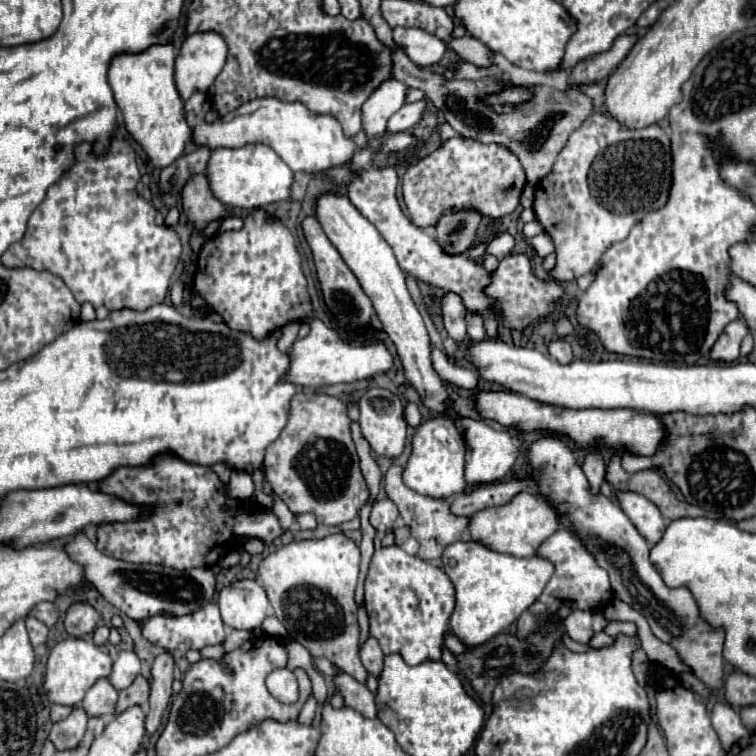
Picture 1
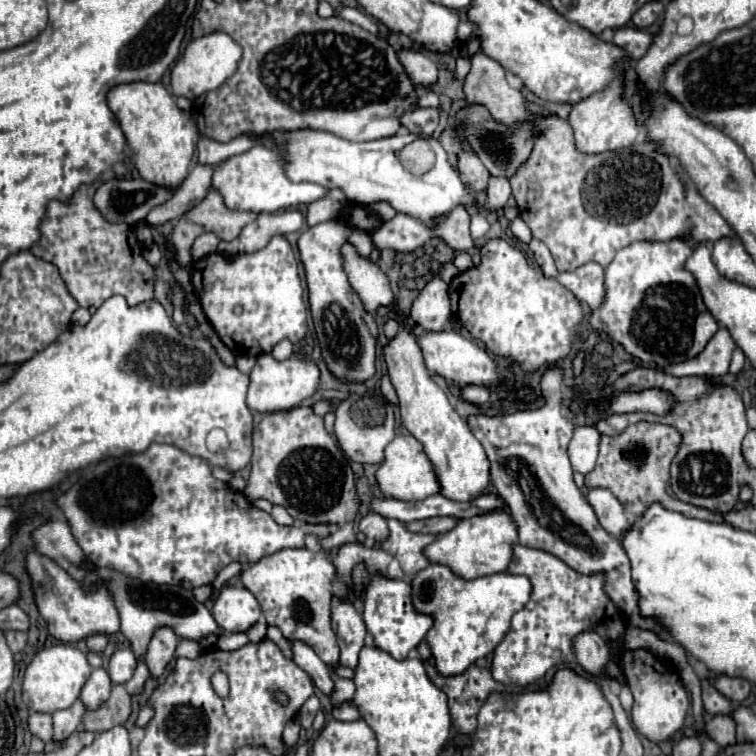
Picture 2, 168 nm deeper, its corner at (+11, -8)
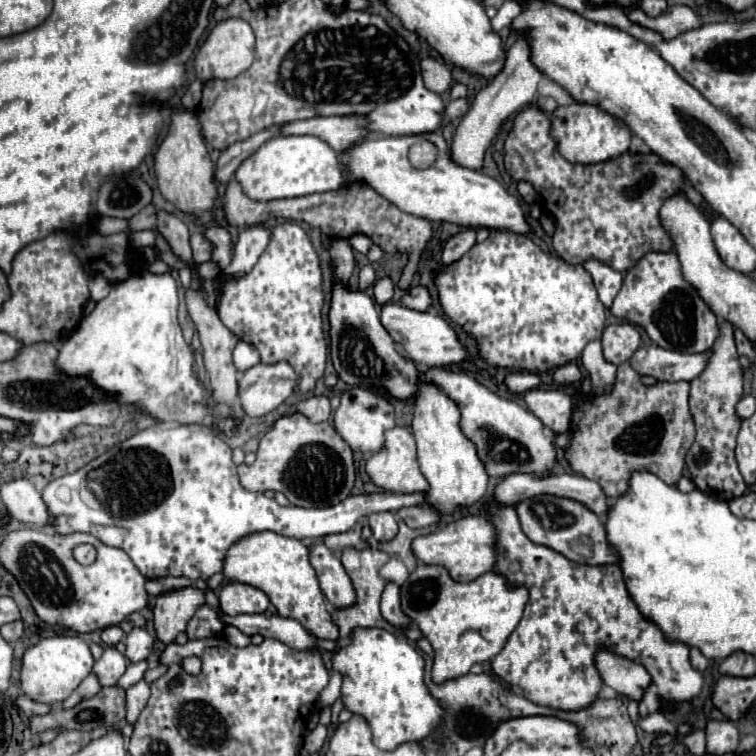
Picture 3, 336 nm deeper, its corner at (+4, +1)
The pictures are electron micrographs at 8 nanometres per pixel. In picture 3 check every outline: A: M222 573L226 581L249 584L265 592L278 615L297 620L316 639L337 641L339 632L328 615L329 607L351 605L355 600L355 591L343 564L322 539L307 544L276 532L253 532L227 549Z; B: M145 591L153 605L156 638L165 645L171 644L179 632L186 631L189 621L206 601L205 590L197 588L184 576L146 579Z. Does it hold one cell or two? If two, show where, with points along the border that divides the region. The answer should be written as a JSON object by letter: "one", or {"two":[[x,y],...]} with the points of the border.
{"A":{"two":[[308,544],[308,561],[314,570],[323,598],[329,606]]},"B":{"two":[[192,584],[184,584],[164,590],[151,600]]}}

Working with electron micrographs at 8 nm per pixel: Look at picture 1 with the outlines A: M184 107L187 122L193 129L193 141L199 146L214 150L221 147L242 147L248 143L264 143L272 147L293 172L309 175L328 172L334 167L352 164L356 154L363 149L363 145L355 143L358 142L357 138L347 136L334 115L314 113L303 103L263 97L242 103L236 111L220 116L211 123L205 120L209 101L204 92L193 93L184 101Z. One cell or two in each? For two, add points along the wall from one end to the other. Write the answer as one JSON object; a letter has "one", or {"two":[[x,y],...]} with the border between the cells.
{"A":"one"}

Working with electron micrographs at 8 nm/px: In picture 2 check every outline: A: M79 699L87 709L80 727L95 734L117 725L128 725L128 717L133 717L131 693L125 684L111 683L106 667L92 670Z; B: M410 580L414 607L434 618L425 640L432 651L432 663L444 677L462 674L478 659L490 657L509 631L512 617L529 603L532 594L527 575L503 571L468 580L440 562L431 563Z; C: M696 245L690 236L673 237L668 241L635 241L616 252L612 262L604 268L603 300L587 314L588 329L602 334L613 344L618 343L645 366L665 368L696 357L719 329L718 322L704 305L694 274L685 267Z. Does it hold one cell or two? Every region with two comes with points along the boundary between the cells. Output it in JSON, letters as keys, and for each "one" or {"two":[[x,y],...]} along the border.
{"A":{"two":[[113,685],[109,696],[102,704],[93,710],[87,710]]},"B":"one","C":"one"}

